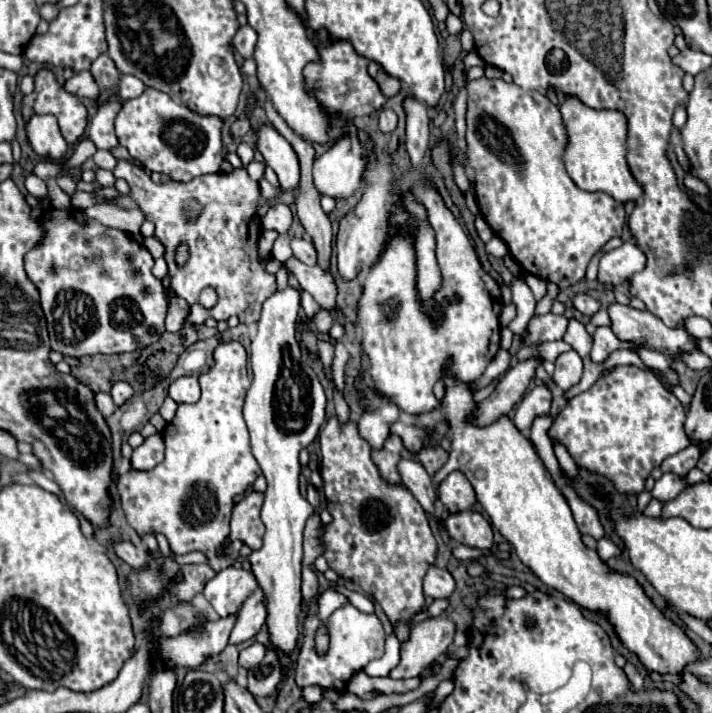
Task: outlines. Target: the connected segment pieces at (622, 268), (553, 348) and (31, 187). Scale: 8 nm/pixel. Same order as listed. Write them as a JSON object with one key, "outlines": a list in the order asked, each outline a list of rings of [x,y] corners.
{"outlines":[[[[624,242],[620,248],[610,250],[600,258],[598,282],[618,286],[624,280],[630,280],[636,272],[642,272],[644,266],[646,266],[644,252],[638,246]]],[[[558,340],[558,342],[548,342],[548,344],[536,344],[538,350],[536,354],[540,354],[542,358],[548,358],[548,360],[556,360],[562,352],[568,352],[570,350],[570,344],[566,344],[564,340]]],[[[33,173],[26,178],[26,190],[28,190],[32,196],[36,196],[36,198],[44,198],[44,196],[46,196],[46,184]]]]}

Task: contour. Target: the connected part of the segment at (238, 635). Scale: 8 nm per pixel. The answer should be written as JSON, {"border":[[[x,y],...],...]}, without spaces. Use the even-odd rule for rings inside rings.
{"border":[[[258,588],[242,606],[240,610],[240,616],[236,620],[236,626],[232,628],[230,632],[230,644],[240,644],[240,642],[246,642],[250,638],[254,638],[260,628],[264,626],[266,622],[266,608],[264,608],[264,602],[262,602],[264,594],[262,590]]]}

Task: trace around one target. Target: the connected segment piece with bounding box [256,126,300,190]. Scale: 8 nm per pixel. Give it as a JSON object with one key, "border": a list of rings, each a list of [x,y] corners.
{"border":[[[272,126],[258,130],[258,144],[264,162],[278,174],[282,190],[294,190],[300,182],[300,166],[294,148]]]}

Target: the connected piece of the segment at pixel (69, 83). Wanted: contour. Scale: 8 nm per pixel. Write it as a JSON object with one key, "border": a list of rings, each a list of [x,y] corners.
{"border":[[[90,72],[74,74],[70,80],[65,81],[64,90],[70,94],[76,94],[80,98],[88,98],[88,100],[98,98],[98,86],[94,84],[94,78]]]}

